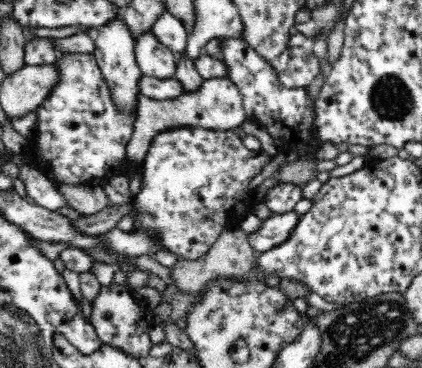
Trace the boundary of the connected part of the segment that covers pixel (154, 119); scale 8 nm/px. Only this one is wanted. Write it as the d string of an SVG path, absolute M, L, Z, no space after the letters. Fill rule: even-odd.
M228 76L204 80L199 90L183 92L172 99L153 100L141 92L137 98L136 120L133 136L127 144L127 158L130 162L138 164L144 160L157 132L167 132L174 127L187 128L187 126L209 130L229 130L241 126L245 120L249 119L243 108L243 97L239 93L239 88Z

